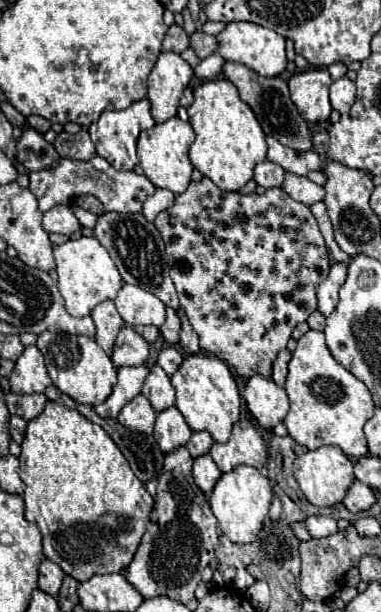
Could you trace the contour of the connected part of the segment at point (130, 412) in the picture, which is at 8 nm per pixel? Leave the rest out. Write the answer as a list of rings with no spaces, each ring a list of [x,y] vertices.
[[[137,395],[135,399],[131,399],[119,413],[117,421],[135,431],[135,433],[153,433],[153,423],[155,423],[155,417],[157,413],[153,411],[151,403],[143,397],[143,395]]]

